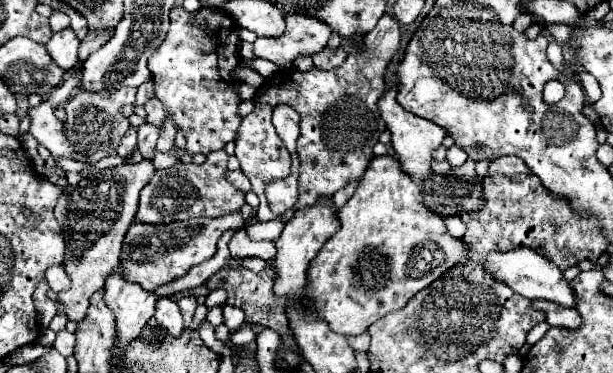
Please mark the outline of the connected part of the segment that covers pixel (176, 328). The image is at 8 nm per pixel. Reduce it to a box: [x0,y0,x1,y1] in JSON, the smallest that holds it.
[155,297,183,337]

